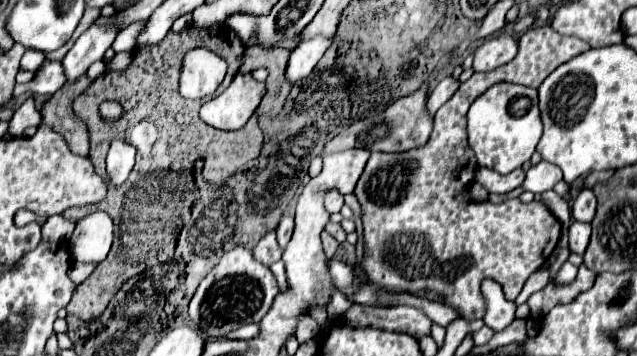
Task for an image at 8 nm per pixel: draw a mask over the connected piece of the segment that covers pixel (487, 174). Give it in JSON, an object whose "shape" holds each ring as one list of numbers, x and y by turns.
{"shape":[[482,166,476,170,476,182,480,182,492,194,506,194,506,192,518,188,522,184,522,180,524,180,522,168,516,168,510,174,496,174,494,170,488,170]]}

